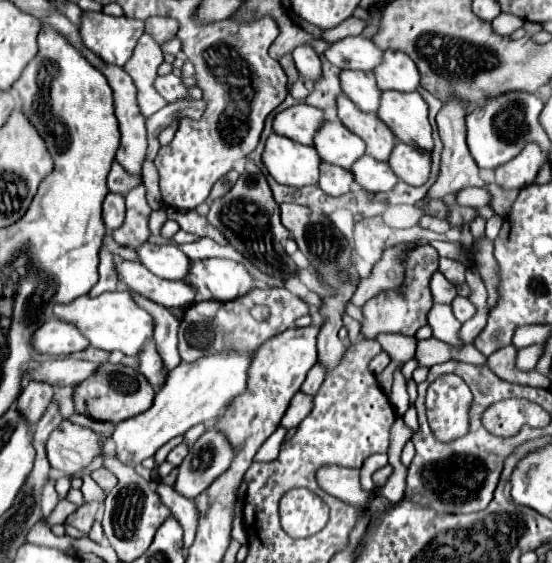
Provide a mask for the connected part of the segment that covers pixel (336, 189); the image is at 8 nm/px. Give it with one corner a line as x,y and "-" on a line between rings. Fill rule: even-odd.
322,162
322,174
318,180
318,186
328,194
328,196
342,196
350,192
350,186
354,182
354,176
350,170
338,168
334,164
324,164

